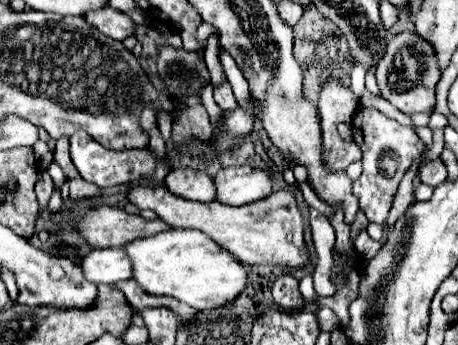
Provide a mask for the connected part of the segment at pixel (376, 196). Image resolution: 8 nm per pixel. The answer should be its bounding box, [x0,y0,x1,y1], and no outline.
[353,108,425,224]

